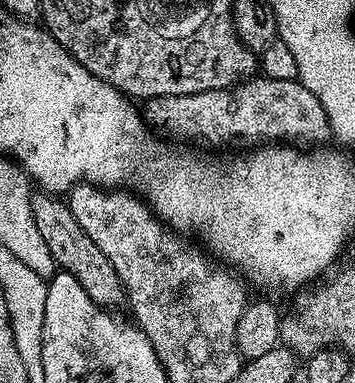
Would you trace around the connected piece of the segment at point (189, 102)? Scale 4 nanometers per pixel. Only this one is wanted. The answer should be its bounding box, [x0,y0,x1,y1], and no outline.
[142,74,333,146]

